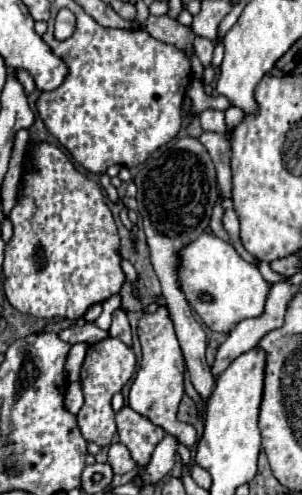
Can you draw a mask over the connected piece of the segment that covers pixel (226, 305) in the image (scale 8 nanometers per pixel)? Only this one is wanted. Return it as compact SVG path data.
M204 232L202 236L198 236L198 240L188 244L180 256L182 290L208 328L212 328L214 332L228 334L244 318L262 316L270 284L262 278L254 264L240 258L232 244L220 240L210 232Z

